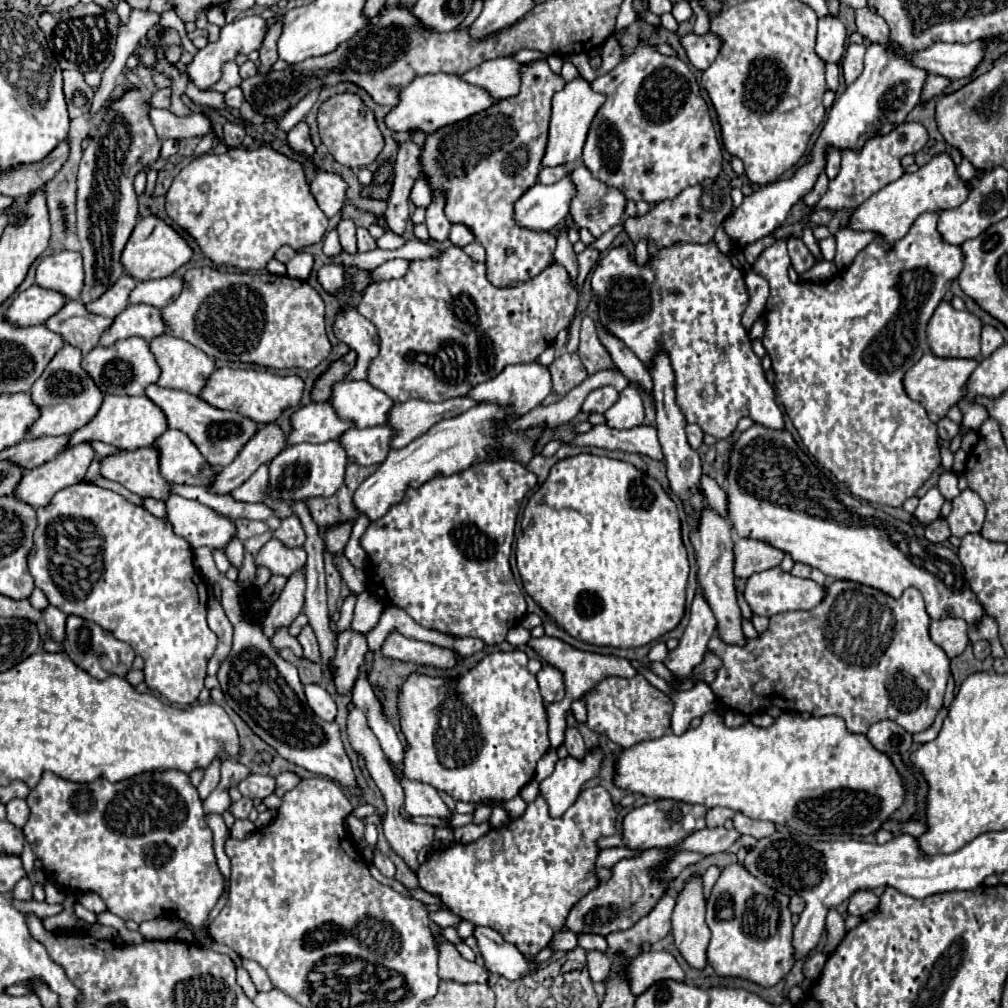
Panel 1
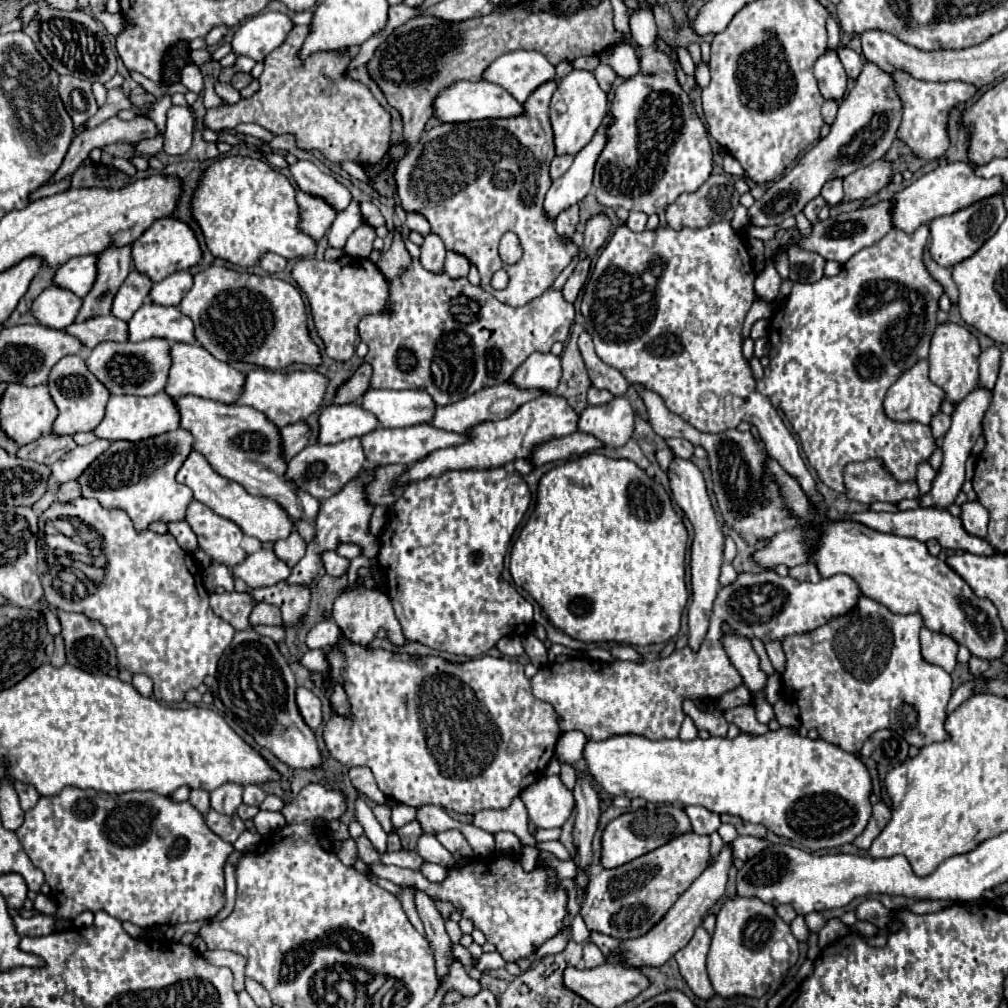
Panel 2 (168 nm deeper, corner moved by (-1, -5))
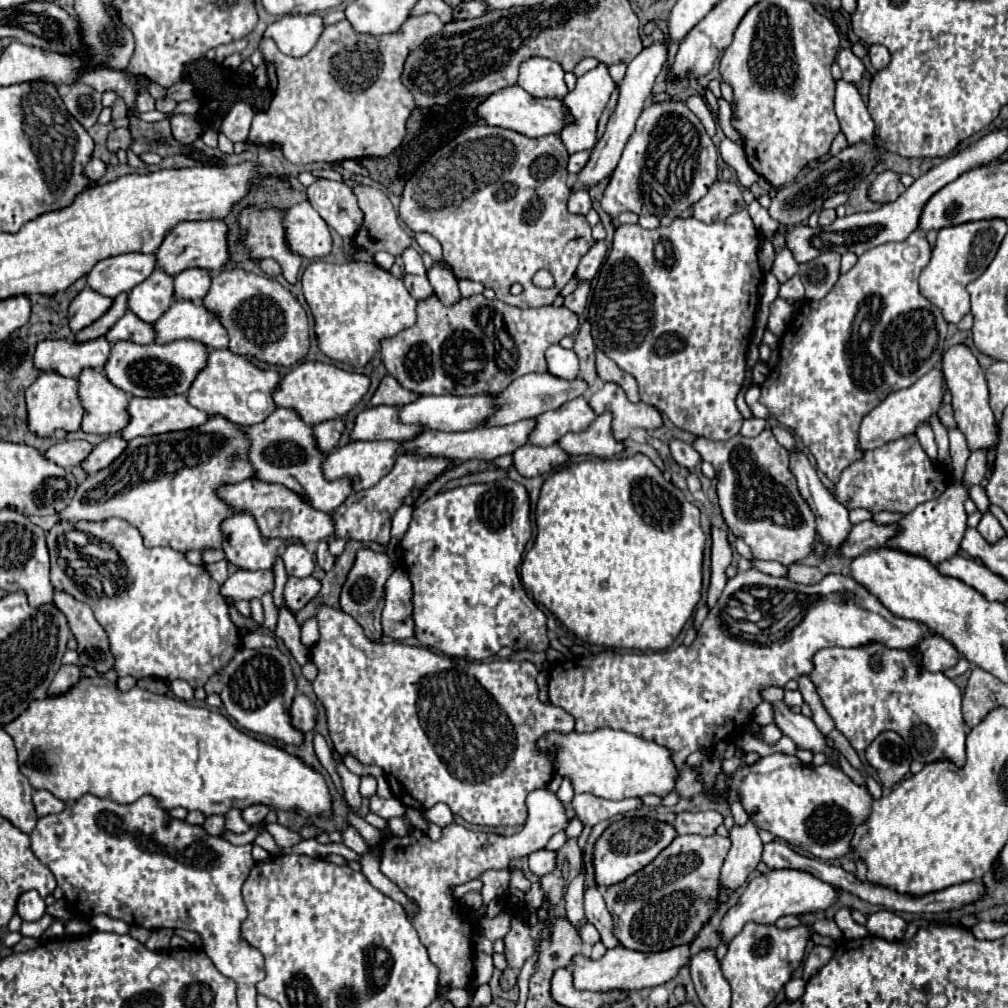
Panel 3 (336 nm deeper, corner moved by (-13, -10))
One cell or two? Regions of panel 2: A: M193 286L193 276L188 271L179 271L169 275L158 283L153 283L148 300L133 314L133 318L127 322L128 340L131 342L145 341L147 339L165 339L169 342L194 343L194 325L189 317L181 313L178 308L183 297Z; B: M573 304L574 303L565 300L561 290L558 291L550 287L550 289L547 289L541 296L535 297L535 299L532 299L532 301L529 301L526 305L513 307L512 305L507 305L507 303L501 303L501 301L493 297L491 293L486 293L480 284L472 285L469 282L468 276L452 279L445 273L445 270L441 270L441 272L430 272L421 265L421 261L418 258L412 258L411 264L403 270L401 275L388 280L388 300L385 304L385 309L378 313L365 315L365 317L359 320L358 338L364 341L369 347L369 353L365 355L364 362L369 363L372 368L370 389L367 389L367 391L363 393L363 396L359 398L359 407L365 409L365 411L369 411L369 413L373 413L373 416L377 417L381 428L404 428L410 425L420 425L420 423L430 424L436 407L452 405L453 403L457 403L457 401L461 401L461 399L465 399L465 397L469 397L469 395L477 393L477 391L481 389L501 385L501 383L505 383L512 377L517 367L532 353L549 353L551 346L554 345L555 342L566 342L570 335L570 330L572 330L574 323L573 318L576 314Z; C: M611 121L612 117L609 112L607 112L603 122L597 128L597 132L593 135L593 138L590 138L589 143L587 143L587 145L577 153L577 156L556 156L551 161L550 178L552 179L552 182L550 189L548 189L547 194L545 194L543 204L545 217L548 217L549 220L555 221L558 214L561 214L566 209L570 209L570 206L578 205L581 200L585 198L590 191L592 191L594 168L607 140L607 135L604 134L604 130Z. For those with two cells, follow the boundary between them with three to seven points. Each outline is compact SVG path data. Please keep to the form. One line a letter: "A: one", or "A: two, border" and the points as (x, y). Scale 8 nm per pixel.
A: two, border (148, 300), (164, 306), (177, 307)
B: two, border (370, 388), (424, 390), (438, 405)
C: two, border (574, 156), (568, 169), (552, 181)

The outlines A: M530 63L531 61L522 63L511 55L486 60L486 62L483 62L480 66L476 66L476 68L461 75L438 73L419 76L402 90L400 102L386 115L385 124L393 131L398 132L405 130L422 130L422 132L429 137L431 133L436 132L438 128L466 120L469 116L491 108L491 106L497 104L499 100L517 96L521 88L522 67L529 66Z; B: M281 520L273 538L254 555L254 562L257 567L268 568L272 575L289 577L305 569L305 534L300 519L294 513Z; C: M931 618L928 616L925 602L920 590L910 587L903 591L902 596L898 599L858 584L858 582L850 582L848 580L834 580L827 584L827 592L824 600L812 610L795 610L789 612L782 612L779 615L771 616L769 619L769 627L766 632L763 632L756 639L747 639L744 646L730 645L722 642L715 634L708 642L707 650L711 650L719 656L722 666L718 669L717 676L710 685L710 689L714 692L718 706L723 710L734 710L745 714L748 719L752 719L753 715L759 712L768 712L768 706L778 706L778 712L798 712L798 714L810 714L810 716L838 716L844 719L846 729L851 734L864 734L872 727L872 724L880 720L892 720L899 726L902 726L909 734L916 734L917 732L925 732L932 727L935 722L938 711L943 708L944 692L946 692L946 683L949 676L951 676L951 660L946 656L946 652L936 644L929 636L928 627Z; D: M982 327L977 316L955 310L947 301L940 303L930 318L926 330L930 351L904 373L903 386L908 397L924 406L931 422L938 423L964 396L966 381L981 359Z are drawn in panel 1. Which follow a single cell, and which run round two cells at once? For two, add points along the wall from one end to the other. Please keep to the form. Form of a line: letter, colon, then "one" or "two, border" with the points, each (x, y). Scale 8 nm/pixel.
A: two, border (461, 75), (469, 83), (474, 83), (487, 89), (498, 100)
B: two, border (273, 537), (285, 546), (302, 547)
C: one
D: two, border (930, 351), (939, 357), (978, 359)

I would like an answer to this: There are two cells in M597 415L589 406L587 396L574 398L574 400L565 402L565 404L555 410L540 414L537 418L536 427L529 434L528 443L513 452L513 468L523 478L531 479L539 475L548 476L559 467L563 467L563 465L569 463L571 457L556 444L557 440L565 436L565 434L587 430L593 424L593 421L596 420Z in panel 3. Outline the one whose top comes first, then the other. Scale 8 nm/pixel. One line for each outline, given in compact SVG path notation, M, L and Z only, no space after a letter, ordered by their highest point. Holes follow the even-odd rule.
M587 396L569 400L555 410L540 414L536 427L529 434L528 443L534 446L552 446L565 434L587 430L597 415L589 406Z
M527 443L515 450L512 455L513 468L526 479L539 475L548 476L559 467L569 463L571 458L557 444L544 447Z

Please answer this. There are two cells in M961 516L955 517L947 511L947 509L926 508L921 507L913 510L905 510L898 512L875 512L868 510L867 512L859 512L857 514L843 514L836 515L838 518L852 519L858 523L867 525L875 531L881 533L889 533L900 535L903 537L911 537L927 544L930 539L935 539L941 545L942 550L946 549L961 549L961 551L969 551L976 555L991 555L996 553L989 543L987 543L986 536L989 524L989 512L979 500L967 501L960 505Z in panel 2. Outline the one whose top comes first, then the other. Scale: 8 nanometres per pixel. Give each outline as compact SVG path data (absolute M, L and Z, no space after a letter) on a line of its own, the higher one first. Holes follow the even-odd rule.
M979 500L967 501L961 507L961 524L969 535L984 539L987 536L989 512Z
M921 507L913 510L905 510L898 512L875 512L868 510L867 512L859 512L857 514L843 514L836 515L838 518L852 519L858 523L867 525L875 531L881 531L881 533L889 533L894 535L900 535L903 537L911 537L927 544L930 539L935 539L941 545L942 550L946 549L961 549L961 551L969 551L976 555L991 555L996 553L996 549L993 549L986 538L980 539L979 537L973 537L965 531L963 524L961 524L961 518L955 517L947 511L947 509L938 508L926 508Z

